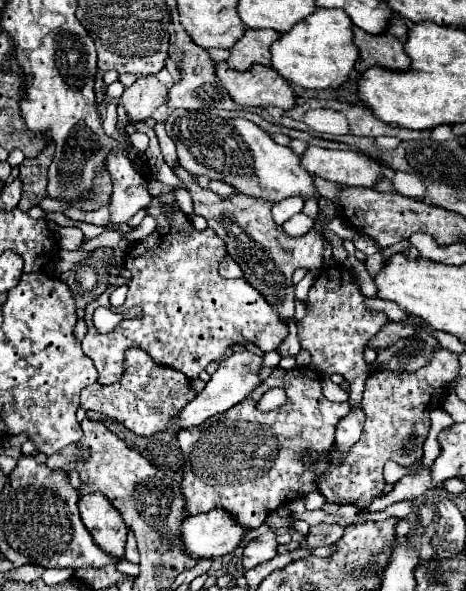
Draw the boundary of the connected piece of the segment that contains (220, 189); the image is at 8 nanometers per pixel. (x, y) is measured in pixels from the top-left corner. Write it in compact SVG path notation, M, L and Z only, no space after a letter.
M210 181L210 189L212 189L216 195L224 197L224 199L230 199L230 195L236 195L236 189L230 187L230 185L226 185L226 183L222 183L222 181Z

